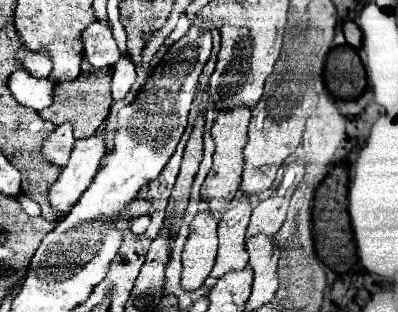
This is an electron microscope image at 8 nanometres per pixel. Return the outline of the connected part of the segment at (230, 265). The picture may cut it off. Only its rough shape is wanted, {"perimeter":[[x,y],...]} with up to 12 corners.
{"perimeter":[[251,203],[223,213],[211,277],[243,269]]}

